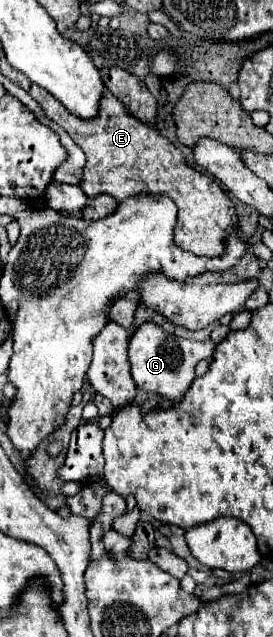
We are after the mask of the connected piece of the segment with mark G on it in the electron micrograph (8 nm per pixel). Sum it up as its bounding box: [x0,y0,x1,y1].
[128,323,214,403]

